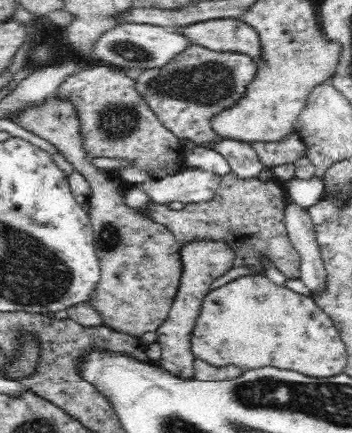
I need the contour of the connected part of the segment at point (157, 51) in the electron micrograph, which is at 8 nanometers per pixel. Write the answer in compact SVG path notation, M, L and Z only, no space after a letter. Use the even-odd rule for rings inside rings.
M120 23L106 31L94 45L94 54L106 61L107 65L117 67L130 67L130 69L150 69L152 67L162 67L166 63L172 61L174 55L180 55L182 51L186 51L188 45L195 43L186 38L182 32L176 32L162 26L153 26L139 23Z

